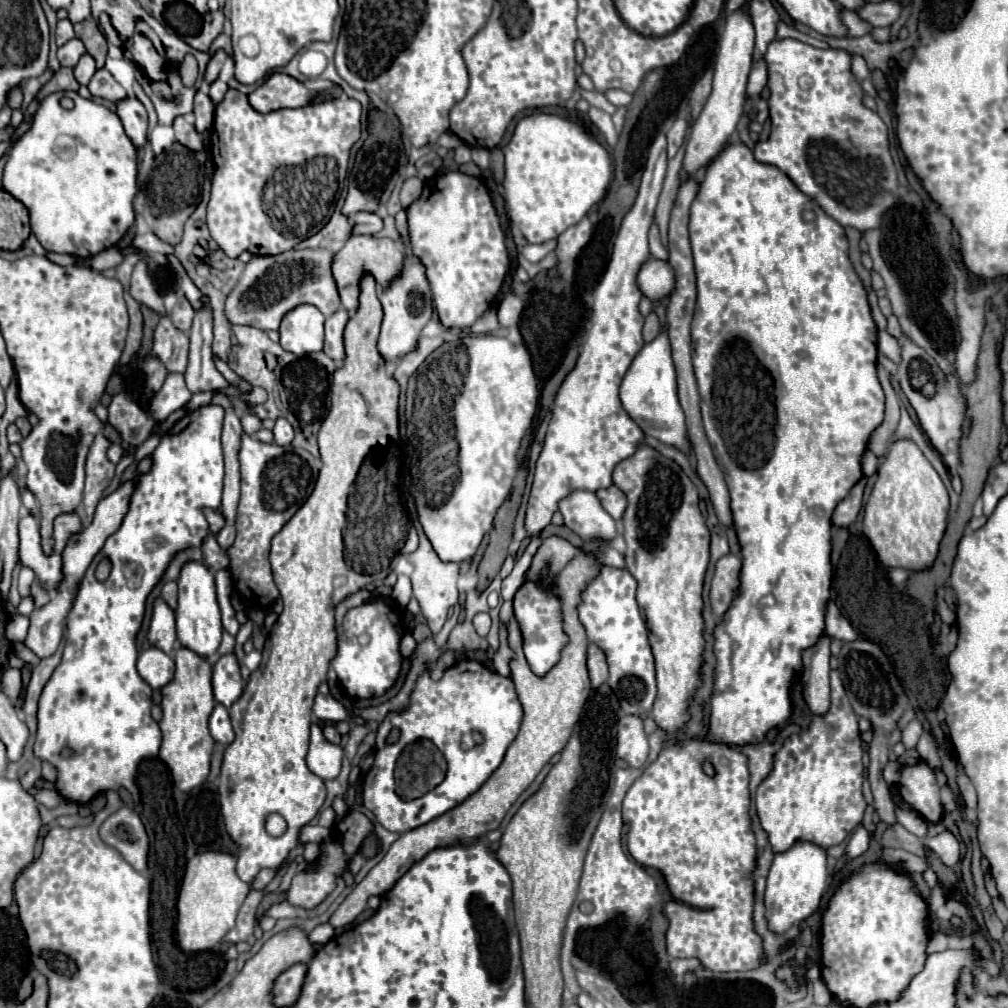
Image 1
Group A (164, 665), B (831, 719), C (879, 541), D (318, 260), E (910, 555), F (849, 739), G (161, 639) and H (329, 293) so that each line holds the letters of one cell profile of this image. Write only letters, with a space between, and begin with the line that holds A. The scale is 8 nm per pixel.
A
B F
C E
D H
G

